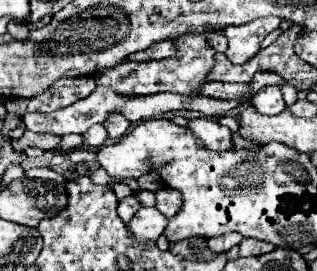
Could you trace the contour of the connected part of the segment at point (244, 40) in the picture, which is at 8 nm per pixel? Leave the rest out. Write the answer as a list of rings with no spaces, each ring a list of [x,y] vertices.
[[[266,17],[266,19],[256,19],[244,25],[230,25],[224,29],[224,35],[228,39],[228,51],[226,57],[240,65],[246,63],[246,59],[252,59],[264,41],[264,37],[280,27],[282,19],[278,17]]]

